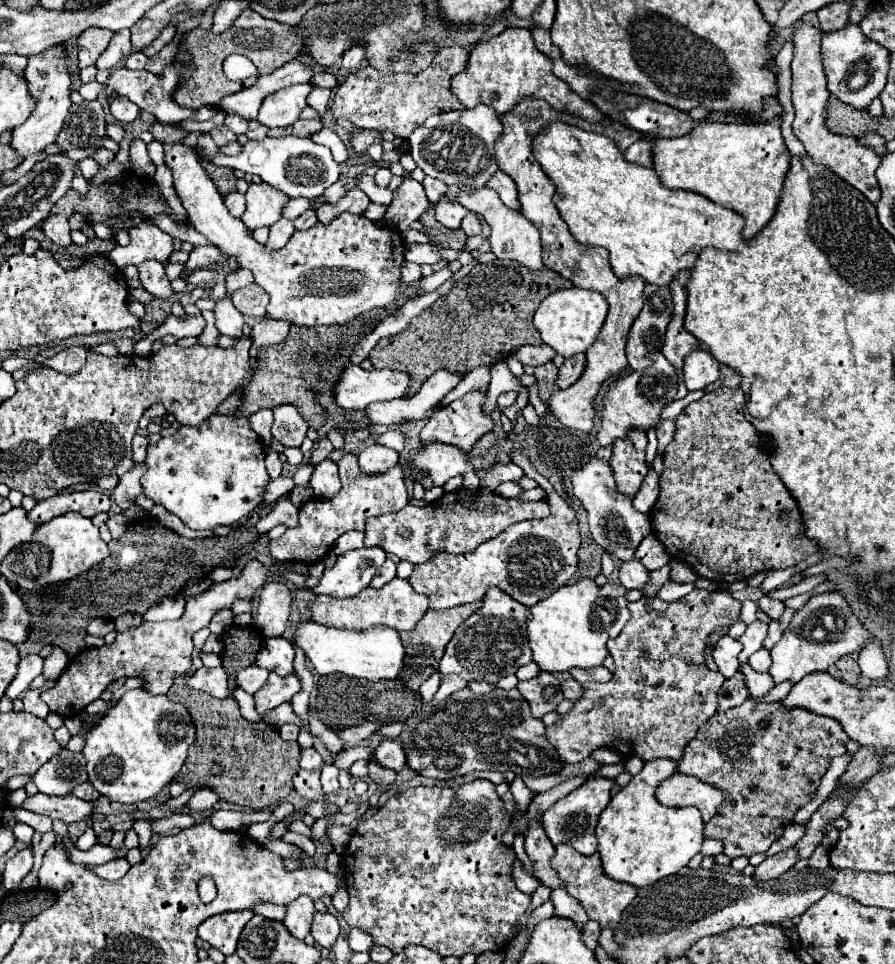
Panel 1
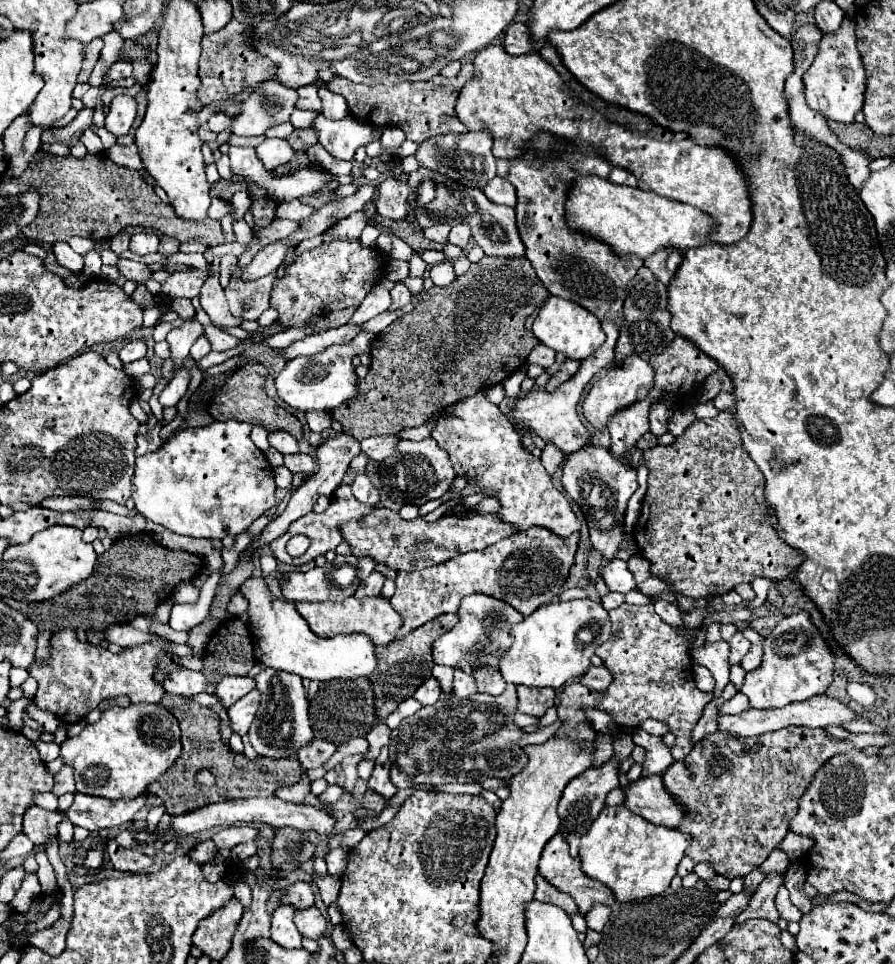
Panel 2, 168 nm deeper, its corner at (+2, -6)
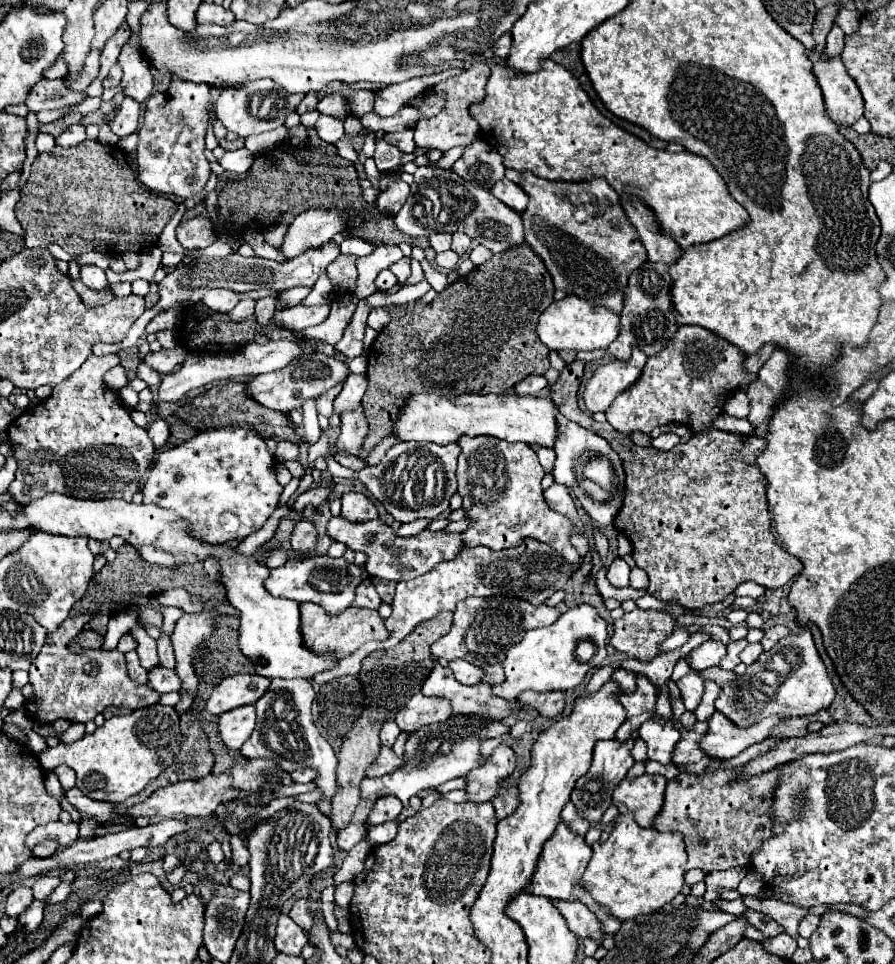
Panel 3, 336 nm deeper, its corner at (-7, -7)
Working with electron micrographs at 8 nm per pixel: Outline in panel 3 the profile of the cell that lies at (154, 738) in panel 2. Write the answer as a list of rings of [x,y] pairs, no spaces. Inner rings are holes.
[[[154,704],[130,714],[112,716],[94,734],[86,734],[78,742],[58,744],[38,754],[44,768],[66,764],[76,772],[76,786],[92,800],[124,802],[144,790],[144,786],[162,774],[176,758],[182,746],[180,720],[172,706]]]

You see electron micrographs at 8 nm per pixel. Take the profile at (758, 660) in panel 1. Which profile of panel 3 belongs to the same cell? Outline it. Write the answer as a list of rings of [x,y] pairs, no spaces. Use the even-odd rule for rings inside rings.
[[[748,644],[746,648],[744,648],[744,652],[740,654],[740,658],[742,658],[742,662],[744,664],[754,664],[756,660],[758,660],[758,656],[762,654],[762,644]]]

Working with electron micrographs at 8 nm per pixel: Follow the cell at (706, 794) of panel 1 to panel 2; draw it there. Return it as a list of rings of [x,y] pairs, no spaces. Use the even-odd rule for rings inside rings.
[[[661,775],[643,777],[623,789],[625,807],[649,823],[677,827],[685,819],[683,807],[667,793]]]

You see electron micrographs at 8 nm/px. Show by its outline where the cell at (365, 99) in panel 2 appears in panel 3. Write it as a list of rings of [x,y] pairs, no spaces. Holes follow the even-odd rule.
[[[476,62],[472,64],[464,74],[460,76],[450,76],[446,78],[444,82],[440,84],[434,84],[432,86],[432,94],[444,98],[444,108],[434,116],[434,118],[424,118],[420,120],[420,124],[414,128],[414,138],[416,138],[416,144],[420,148],[438,148],[442,152],[454,148],[454,146],[466,146],[470,144],[474,138],[480,136],[480,126],[478,122],[470,116],[468,108],[474,104],[474,102],[480,102],[484,98],[484,86],[486,86],[486,80],[490,76],[490,68],[486,62]]]

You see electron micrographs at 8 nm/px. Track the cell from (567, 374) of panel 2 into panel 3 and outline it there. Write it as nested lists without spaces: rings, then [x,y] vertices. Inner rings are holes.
[[[574,360],[572,364],[568,364],[560,372],[560,378],[550,386],[552,402],[560,408],[560,412],[568,420],[606,438],[612,444],[612,450],[620,454],[626,470],[626,498],[624,508],[618,514],[616,528],[630,538],[636,566],[648,572],[650,578],[648,594],[660,600],[680,602],[688,610],[694,610],[706,604],[722,602],[734,592],[738,584],[746,580],[758,582],[766,588],[780,588],[802,572],[802,562],[796,556],[788,554],[772,534],[770,512],[766,502],[766,480],[758,470],[758,466],[754,464],[758,450],[762,450],[764,446],[760,436],[732,434],[724,430],[706,430],[694,434],[684,444],[680,442],[668,452],[652,450],[652,446],[648,448],[636,446],[630,436],[618,434],[608,422],[600,424],[580,410],[576,394],[582,376],[584,376],[584,362]]]

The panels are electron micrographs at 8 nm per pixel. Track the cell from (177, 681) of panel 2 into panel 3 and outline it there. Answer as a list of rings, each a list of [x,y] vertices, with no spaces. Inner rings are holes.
[[[156,666],[148,672],[148,684],[158,690],[160,694],[164,692],[178,692],[182,688],[182,680],[178,678],[176,670],[168,670],[168,668],[162,668],[162,666]]]

